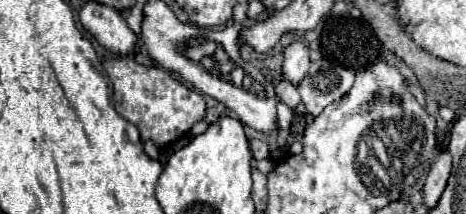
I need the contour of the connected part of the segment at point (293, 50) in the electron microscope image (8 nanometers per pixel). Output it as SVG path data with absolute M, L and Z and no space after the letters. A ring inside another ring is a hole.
M303 40L291 42L285 52L283 52L283 74L287 76L289 82L299 84L299 80L307 74L309 70L309 48Z

